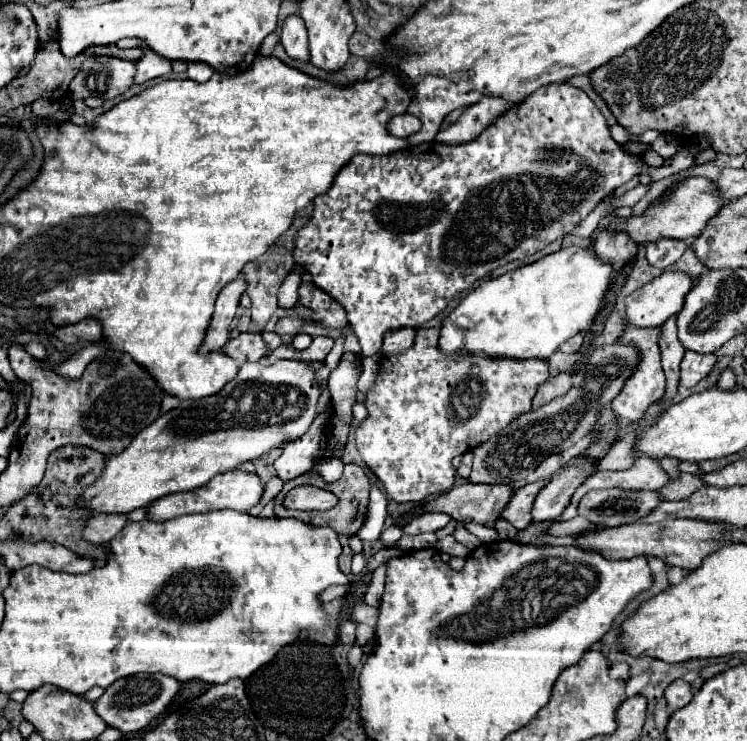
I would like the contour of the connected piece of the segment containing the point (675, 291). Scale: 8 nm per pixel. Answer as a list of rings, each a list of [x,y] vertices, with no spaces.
[[[665,271],[625,299],[623,323],[627,327],[661,327],[669,317],[681,311],[685,295],[693,285],[695,279],[685,273]]]

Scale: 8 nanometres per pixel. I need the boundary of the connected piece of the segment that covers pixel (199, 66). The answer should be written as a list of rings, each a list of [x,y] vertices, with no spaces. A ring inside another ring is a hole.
[[[189,63],[189,69],[187,69],[187,75],[189,79],[197,81],[197,83],[205,83],[211,79],[215,71],[209,67],[209,65],[203,65],[203,63]]]

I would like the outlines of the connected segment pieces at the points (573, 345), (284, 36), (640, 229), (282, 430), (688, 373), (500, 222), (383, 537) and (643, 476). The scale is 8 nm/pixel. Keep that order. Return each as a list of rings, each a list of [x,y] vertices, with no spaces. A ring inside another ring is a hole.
[[[582,332],[575,335],[575,337],[571,337],[569,341],[565,341],[559,349],[561,351],[565,351],[565,353],[577,353],[580,351],[580,348],[584,341],[584,334]]]
[[[291,15],[283,23],[283,33],[281,33],[281,45],[285,47],[287,55],[301,61],[309,63],[309,45],[307,45],[307,29],[301,21],[299,15]]]
[[[691,177],[681,181],[675,191],[671,191],[665,197],[655,199],[653,203],[647,205],[647,209],[641,215],[631,215],[627,217],[617,231],[621,233],[629,233],[629,237],[633,237],[633,241],[637,245],[645,245],[645,243],[653,243],[659,241],[663,237],[667,239],[683,239],[683,241],[693,241],[707,225],[707,221],[717,215],[717,211],[725,205],[725,201],[721,201],[719,193],[717,193],[717,185],[711,179],[705,177]]]
[[[281,359],[269,367],[263,363],[243,363],[239,367],[237,377],[229,381],[219,393],[211,397],[203,397],[197,401],[181,401],[173,411],[161,415],[153,425],[143,429],[125,453],[113,455],[107,459],[107,465],[101,477],[83,489],[79,495],[79,507],[95,517],[99,513],[129,513],[139,507],[147,507],[155,499],[179,493],[179,491],[193,491],[205,485],[211,477],[219,473],[227,473],[237,469],[245,461],[253,461],[277,447],[283,445],[285,439],[299,439],[311,427],[317,415],[317,399],[321,391],[315,385],[313,369],[309,363]]]
[[[687,351],[681,361],[681,385],[695,387],[701,379],[705,379],[711,373],[715,361],[717,357],[713,353],[701,355],[695,351]]]
[[[553,83],[547,87],[537,89],[527,99],[523,99],[517,107],[505,111],[491,123],[477,139],[465,145],[441,145],[437,141],[423,143],[415,147],[407,147],[403,151],[381,155],[381,157],[353,157],[341,173],[337,173],[337,181],[329,187],[327,193],[313,199],[313,213],[309,221],[295,233],[295,265],[303,267],[311,277],[313,283],[325,293],[329,293],[335,301],[339,301],[349,317],[349,325],[353,333],[357,335],[361,343],[361,357],[375,357],[381,353],[383,335],[393,329],[401,327],[421,327],[429,319],[433,319],[437,313],[441,313],[449,301],[459,293],[469,289],[475,281],[479,281],[483,275],[491,273],[493,269],[507,265],[517,259],[525,259],[527,255],[533,255],[541,251],[545,245],[549,245],[555,239],[561,239],[563,235],[571,233],[575,225],[579,225],[599,201],[603,201],[607,195],[611,195],[617,187],[627,183],[633,175],[639,175],[645,171],[645,161],[639,161],[637,155],[627,155],[619,143],[615,143],[609,137],[609,127],[605,123],[605,117],[595,107],[595,103],[581,91],[567,83]],[[411,253],[417,253],[417,261],[405,261]]]
[[[389,527],[387,531],[383,531],[383,533],[379,535],[377,541],[379,541],[383,547],[393,547],[393,545],[401,539],[401,535],[403,535],[403,533],[401,533],[401,527]]]
[[[641,457],[633,463],[631,469],[625,469],[625,471],[599,471],[595,477],[589,477],[583,485],[581,485],[573,494],[571,502],[567,509],[571,508],[569,513],[569,519],[576,517],[577,506],[581,498],[590,490],[605,489],[621,487],[621,489],[661,489],[669,483],[669,475],[663,471],[663,467],[659,463],[655,463],[653,459],[647,459],[647,457]]]

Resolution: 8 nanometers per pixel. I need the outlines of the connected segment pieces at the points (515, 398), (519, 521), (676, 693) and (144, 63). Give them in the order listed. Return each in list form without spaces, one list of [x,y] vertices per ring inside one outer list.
[[[417,329],[415,343],[403,353],[383,353],[375,385],[365,395],[367,419],[355,431],[357,451],[363,463],[377,475],[385,493],[397,503],[425,501],[429,495],[441,495],[455,483],[453,457],[475,449],[491,435],[505,429],[513,419],[531,411],[537,387],[549,379],[549,365],[541,359],[483,359],[483,357],[447,357],[437,349],[439,329]]]
[[[539,479],[535,483],[529,483],[521,489],[515,489],[513,497],[509,499],[509,505],[501,511],[501,519],[509,521],[515,529],[525,529],[531,523],[531,505],[541,489],[549,479]]]
[[[683,679],[673,681],[673,683],[665,689],[665,701],[667,701],[667,707],[669,707],[671,711],[685,707],[685,705],[691,701],[691,697],[693,697],[693,691],[691,691],[689,683],[683,681]]]
[[[145,51],[145,55],[135,65],[137,65],[135,83],[145,83],[149,79],[163,77],[163,75],[171,73],[171,61],[167,57],[153,53],[153,51]]]

